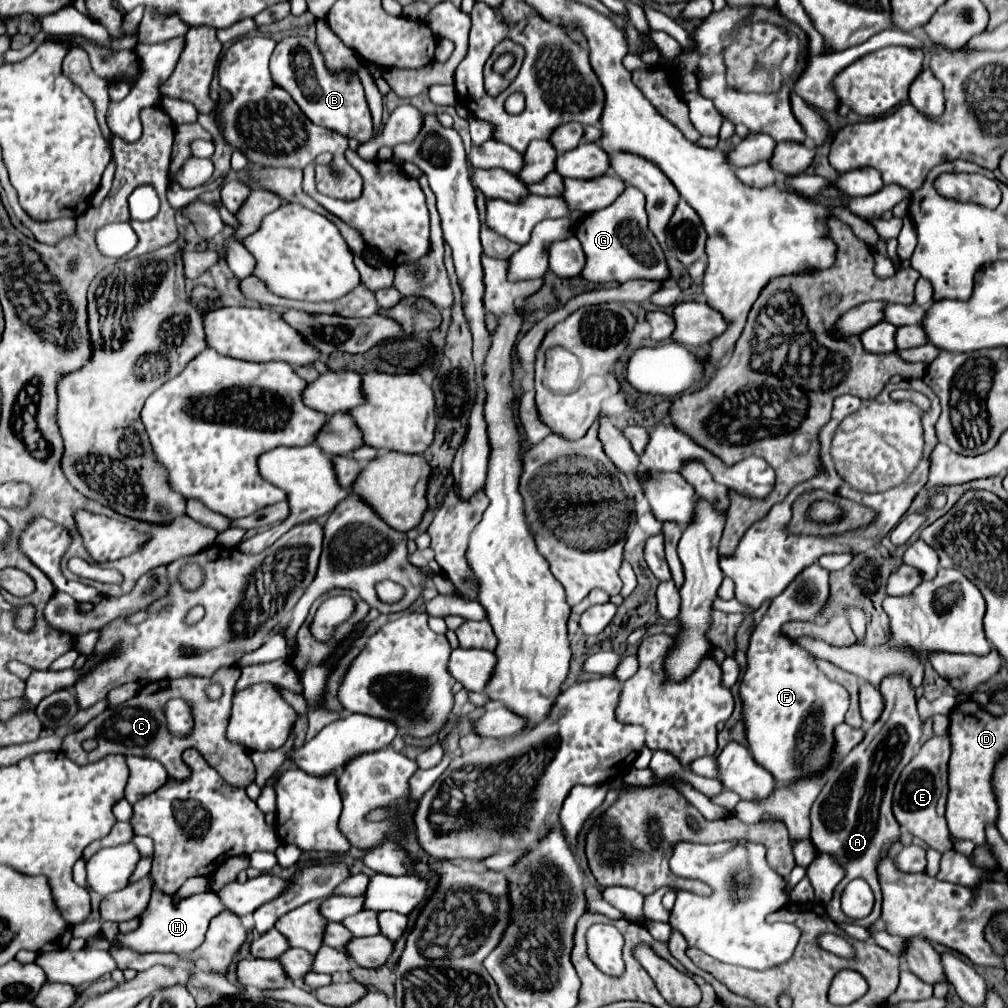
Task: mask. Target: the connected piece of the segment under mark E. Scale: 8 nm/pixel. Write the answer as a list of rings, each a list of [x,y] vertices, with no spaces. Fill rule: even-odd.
[[[937,714],[933,717],[933,738],[927,740],[921,746],[919,754],[905,766],[895,784],[895,796],[893,796],[893,814],[899,826],[905,828],[915,838],[921,838],[929,848],[935,848],[941,854],[953,848],[949,832],[945,834],[945,802],[949,786],[943,778],[943,772],[949,770],[949,758],[951,758],[948,725],[947,716]]]

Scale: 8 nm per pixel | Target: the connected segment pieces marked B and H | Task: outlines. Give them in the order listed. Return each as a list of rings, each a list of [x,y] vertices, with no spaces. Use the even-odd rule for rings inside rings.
[[[307,36],[283,38],[273,50],[269,70],[273,82],[291,94],[291,98],[299,104],[303,114],[313,124],[339,132],[347,138],[355,138],[359,142],[367,142],[373,138],[373,120],[359,76],[349,70],[331,72],[325,66],[325,58],[319,46]]]
[[[153,890],[149,906],[141,914],[139,928],[129,934],[119,934],[117,942],[123,948],[131,948],[131,950],[143,952],[143,954],[145,952],[173,952],[173,954],[187,952],[189,954],[203,944],[211,916],[217,916],[221,910],[223,910],[223,904],[213,892],[201,892],[201,894],[187,896],[177,906],[173,906],[169,894]]]

